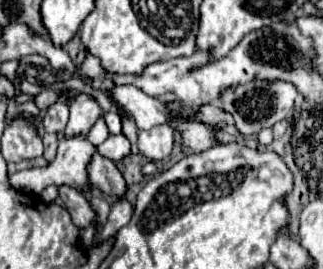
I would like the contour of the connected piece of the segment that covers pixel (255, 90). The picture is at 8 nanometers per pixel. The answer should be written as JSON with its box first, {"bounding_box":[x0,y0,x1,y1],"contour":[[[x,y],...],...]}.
{"bounding_box":[221,81,297,137],"contour":[[[251,81],[247,85],[239,85],[237,89],[223,93],[221,107],[233,115],[237,129],[245,137],[251,137],[251,135],[259,133],[261,129],[273,127],[277,121],[285,119],[293,109],[295,97],[297,97],[297,89],[291,83],[285,83],[285,81],[273,81],[273,83],[269,83],[269,81]]]}

